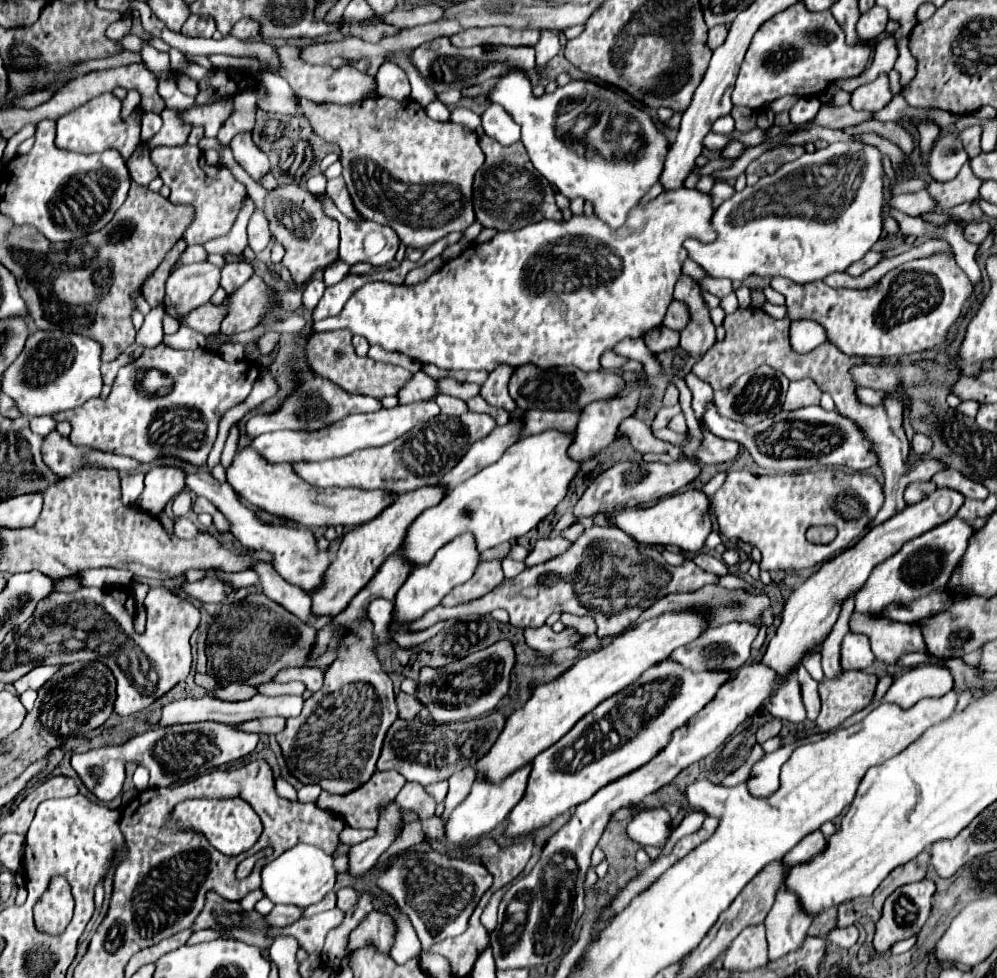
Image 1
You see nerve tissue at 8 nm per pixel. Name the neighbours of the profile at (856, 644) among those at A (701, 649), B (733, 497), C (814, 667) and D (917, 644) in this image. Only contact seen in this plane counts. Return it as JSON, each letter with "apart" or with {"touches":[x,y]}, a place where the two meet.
{"A":"apart","B":"apart","C":"apart","D":{"touches":[868,640]}}

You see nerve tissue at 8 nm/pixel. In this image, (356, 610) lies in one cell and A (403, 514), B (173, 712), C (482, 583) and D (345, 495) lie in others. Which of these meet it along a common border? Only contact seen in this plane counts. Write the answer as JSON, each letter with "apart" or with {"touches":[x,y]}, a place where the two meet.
{"A":{"touches":[366,583]},"B":{"touches":[299,714]},"C":"apart","D":"apart"}

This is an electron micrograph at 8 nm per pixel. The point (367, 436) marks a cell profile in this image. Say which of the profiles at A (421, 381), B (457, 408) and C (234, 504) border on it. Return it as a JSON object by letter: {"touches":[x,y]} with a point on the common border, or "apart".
{"A":{"touches":[416,401]},"B":{"touches":[437,405]},"C":"apart"}

